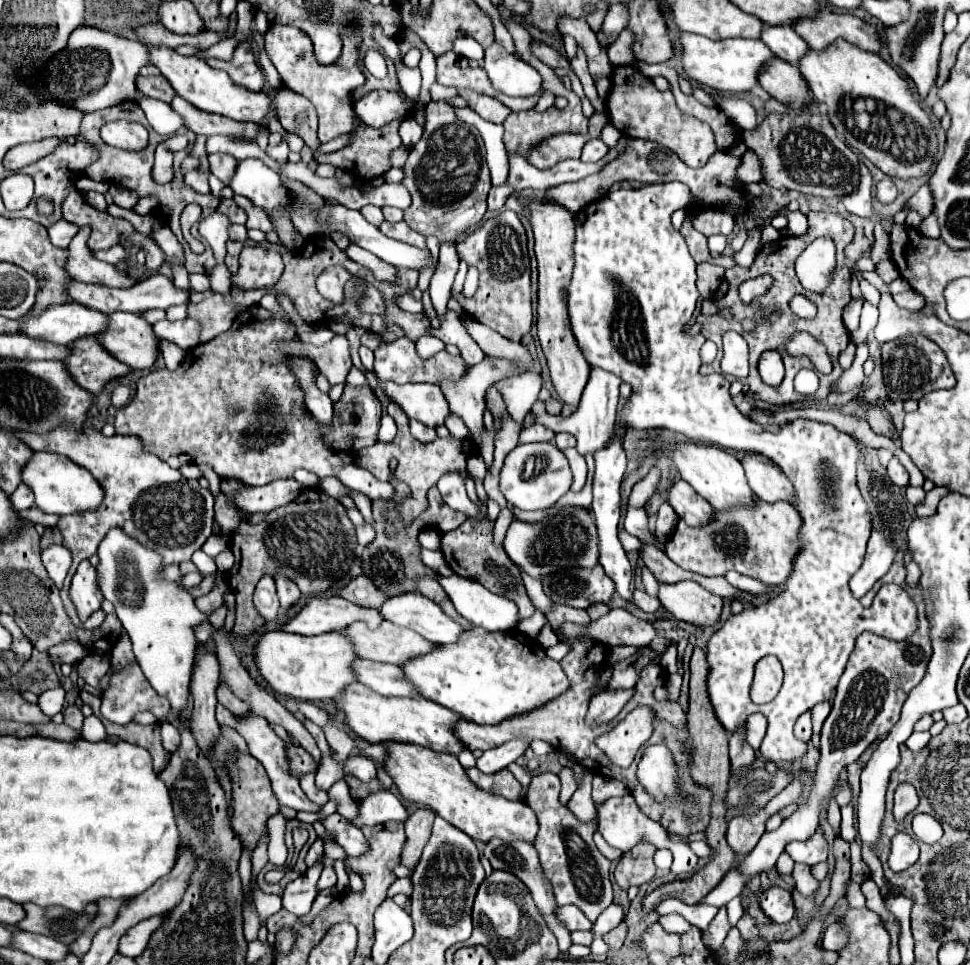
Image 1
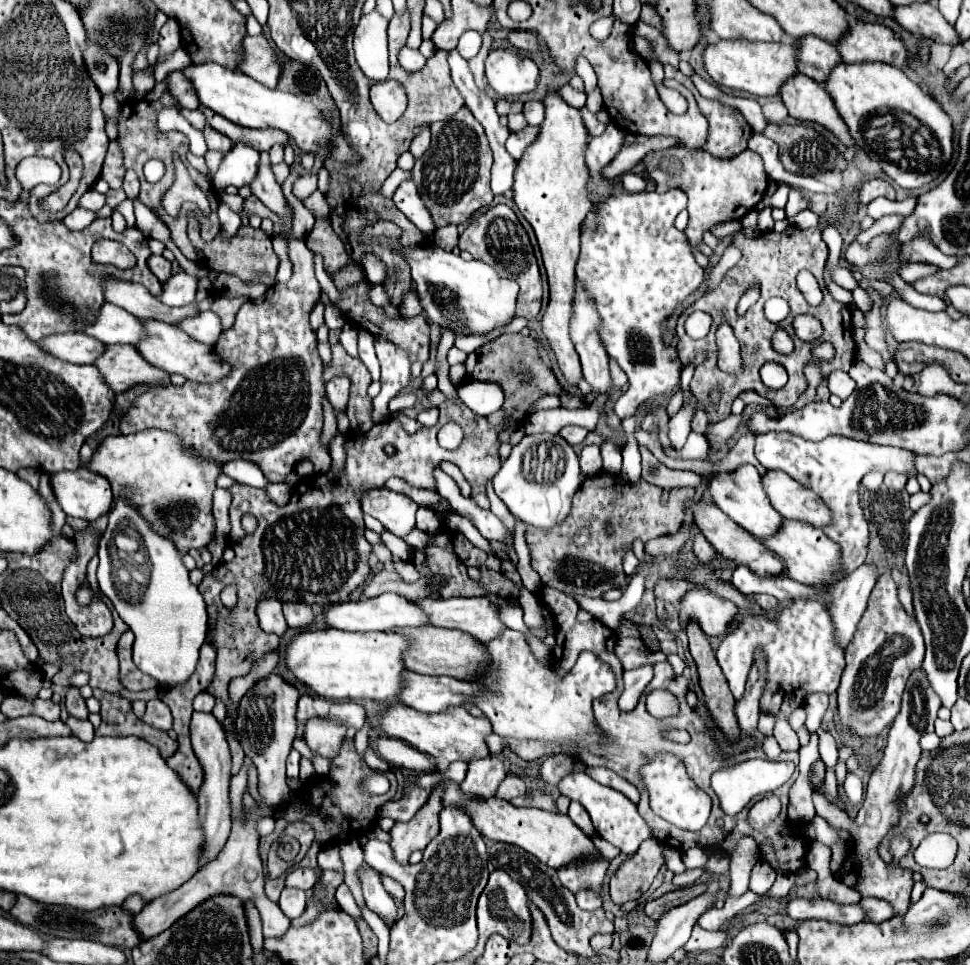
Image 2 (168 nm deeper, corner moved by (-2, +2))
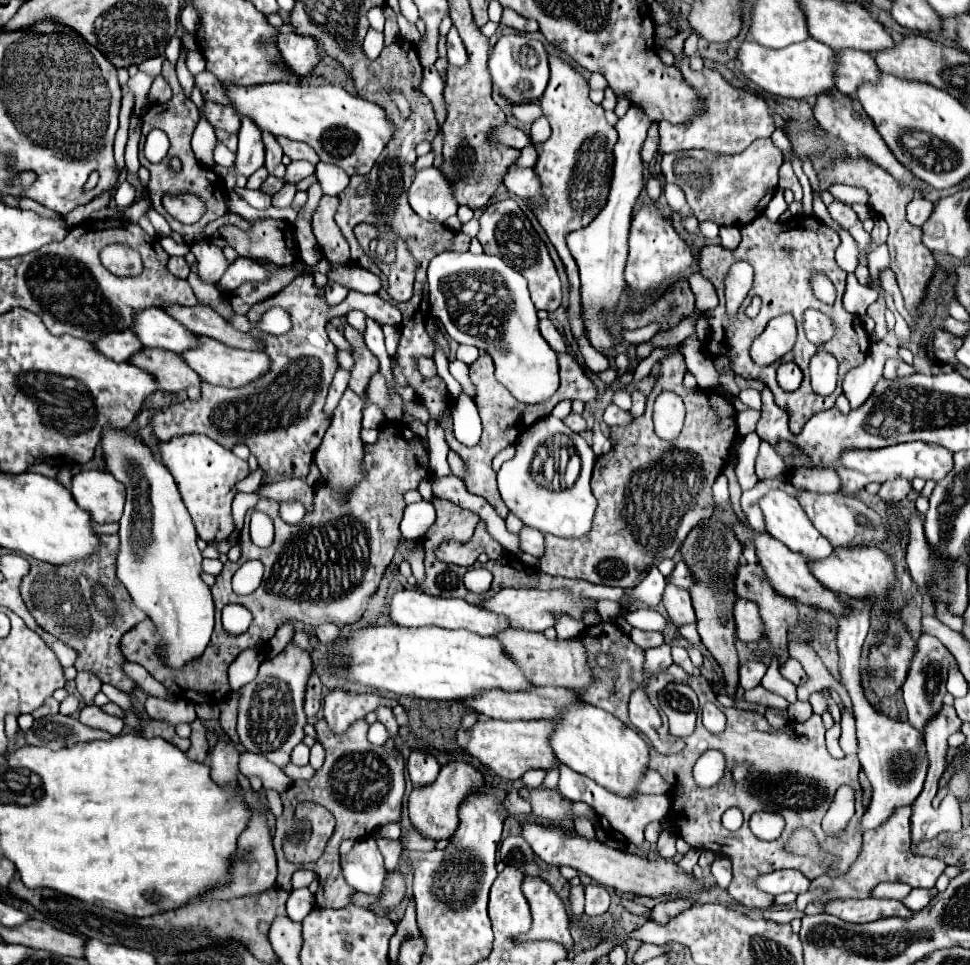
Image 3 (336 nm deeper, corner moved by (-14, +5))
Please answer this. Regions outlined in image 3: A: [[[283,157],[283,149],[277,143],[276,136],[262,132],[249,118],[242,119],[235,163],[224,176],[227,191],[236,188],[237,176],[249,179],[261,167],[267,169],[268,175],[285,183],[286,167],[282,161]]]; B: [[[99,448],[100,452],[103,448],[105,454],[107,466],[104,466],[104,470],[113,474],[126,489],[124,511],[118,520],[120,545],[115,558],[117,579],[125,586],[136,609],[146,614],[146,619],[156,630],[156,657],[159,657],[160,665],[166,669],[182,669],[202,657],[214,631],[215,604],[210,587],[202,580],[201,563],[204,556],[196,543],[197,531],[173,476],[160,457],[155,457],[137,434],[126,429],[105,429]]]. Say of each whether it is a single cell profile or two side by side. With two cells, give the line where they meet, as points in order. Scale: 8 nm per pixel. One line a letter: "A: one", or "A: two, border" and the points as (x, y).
A: two, border (262, 132), (261, 138), (265, 150), (264, 166)
B: one

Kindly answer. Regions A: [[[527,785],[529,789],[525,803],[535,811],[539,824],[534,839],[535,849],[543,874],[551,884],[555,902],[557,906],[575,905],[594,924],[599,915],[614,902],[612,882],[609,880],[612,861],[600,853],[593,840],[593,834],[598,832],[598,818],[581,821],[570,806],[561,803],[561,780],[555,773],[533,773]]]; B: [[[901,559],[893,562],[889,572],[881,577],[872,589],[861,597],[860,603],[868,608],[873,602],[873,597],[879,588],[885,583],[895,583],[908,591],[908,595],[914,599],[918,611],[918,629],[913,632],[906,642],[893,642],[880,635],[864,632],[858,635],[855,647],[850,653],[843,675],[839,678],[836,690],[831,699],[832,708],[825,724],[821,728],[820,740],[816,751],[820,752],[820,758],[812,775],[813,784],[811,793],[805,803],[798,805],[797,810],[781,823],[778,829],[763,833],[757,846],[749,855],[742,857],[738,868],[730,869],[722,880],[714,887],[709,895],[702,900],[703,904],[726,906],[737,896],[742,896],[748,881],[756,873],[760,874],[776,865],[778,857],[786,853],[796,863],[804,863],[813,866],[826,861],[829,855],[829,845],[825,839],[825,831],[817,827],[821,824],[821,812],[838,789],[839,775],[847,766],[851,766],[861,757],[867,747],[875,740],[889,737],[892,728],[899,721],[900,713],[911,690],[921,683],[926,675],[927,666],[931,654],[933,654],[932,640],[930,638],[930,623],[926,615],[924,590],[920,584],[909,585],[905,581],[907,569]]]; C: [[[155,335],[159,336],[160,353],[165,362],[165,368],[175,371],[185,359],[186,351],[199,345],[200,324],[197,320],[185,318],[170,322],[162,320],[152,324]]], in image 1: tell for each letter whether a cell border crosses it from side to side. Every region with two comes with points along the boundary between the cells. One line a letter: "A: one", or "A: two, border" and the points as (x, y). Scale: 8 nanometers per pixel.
A: one
B: two, border (816, 832), (805, 840), (792, 841), (783, 850), (785, 852)
C: two, border (162, 340), (165, 338), (175, 342), (185, 352)

